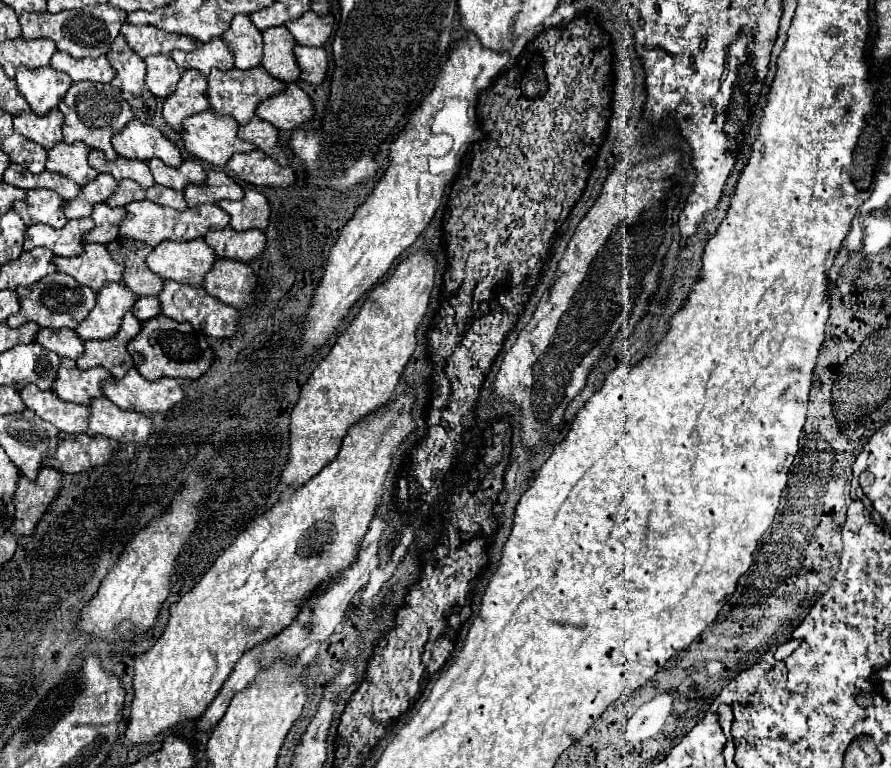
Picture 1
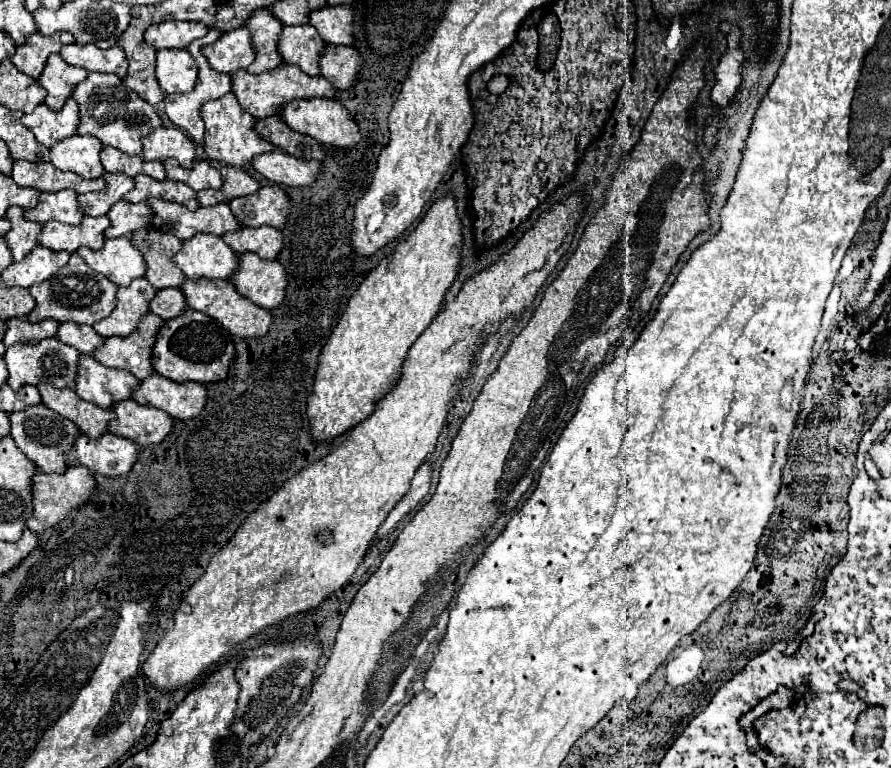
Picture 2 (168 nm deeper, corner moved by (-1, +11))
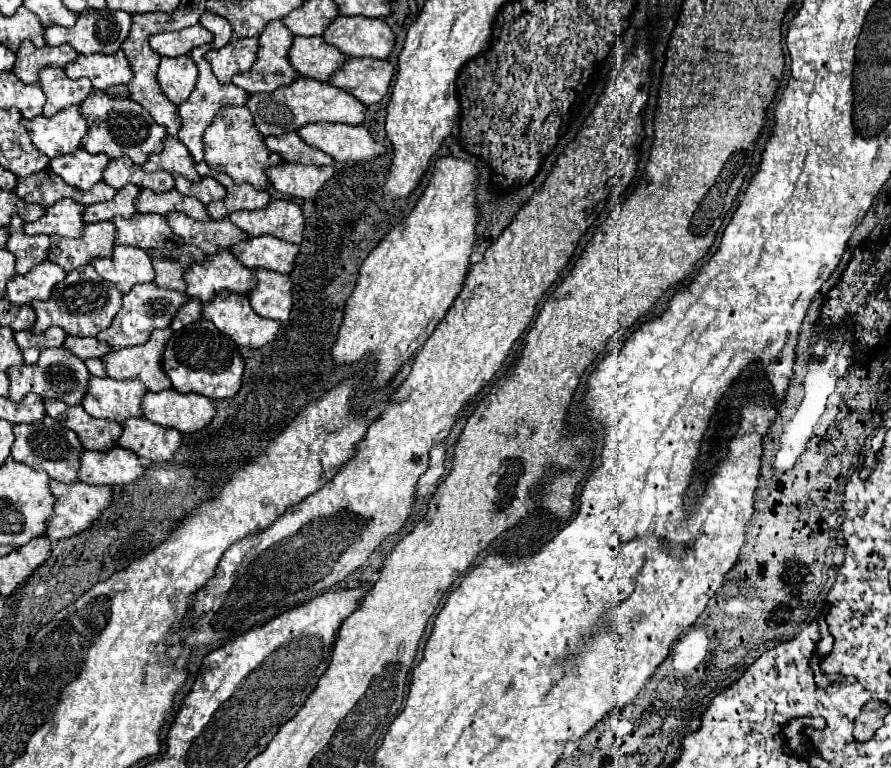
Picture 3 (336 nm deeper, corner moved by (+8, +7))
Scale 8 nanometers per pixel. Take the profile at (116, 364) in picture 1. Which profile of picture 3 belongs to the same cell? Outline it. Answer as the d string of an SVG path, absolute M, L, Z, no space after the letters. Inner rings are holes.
M170 328L154 330L148 342L142 346L108 352L108 356L102 356L106 374L114 380L128 380L128 378L142 380L144 386L152 392L162 392L170 388L172 386L170 378L164 374L160 366L160 356L164 352L170 334L172 334Z

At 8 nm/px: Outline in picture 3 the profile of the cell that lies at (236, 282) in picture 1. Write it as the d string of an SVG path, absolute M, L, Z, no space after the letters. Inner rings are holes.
M256 270L256 288L248 292L252 308L272 320L286 320L292 308L292 284L286 274Z

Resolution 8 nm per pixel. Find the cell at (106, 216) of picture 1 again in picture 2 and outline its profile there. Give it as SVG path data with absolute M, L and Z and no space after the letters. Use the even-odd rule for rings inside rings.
M117 202L109 210L109 220L111 226L105 232L107 238L119 238L119 236L131 236L135 230L147 228L153 224L153 210L147 202L133 204L133 202Z

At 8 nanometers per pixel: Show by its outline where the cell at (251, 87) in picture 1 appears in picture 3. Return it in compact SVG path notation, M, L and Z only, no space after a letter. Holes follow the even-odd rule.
M298 76L290 86L276 88L276 92L258 92L256 96L248 94L246 108L254 116L254 124L262 136L278 136L286 132L296 132L300 126L310 122L344 122L344 124L362 124L364 120L364 104L352 98L348 92L340 88L332 88L330 84L322 84L312 78Z

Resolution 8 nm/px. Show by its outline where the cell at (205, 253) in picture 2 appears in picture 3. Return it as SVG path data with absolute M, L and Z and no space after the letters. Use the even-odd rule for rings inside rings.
M216 250L216 254L206 256L202 262L192 262L184 272L184 282L190 298L208 302L220 290L246 294L254 288L256 278L254 272L240 264L228 250Z

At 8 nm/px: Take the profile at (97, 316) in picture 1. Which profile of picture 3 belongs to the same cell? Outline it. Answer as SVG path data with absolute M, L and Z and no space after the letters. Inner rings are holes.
M152 282L150 284L136 284L136 288L132 288L132 292L122 296L122 308L114 316L112 324L104 332L100 332L100 336L96 336L96 338L110 344L116 350L136 346L136 344L144 344L154 328L170 326L174 314L178 312L178 308L184 302L186 302L186 294L182 294L182 292L166 290L166 288L160 288Z

